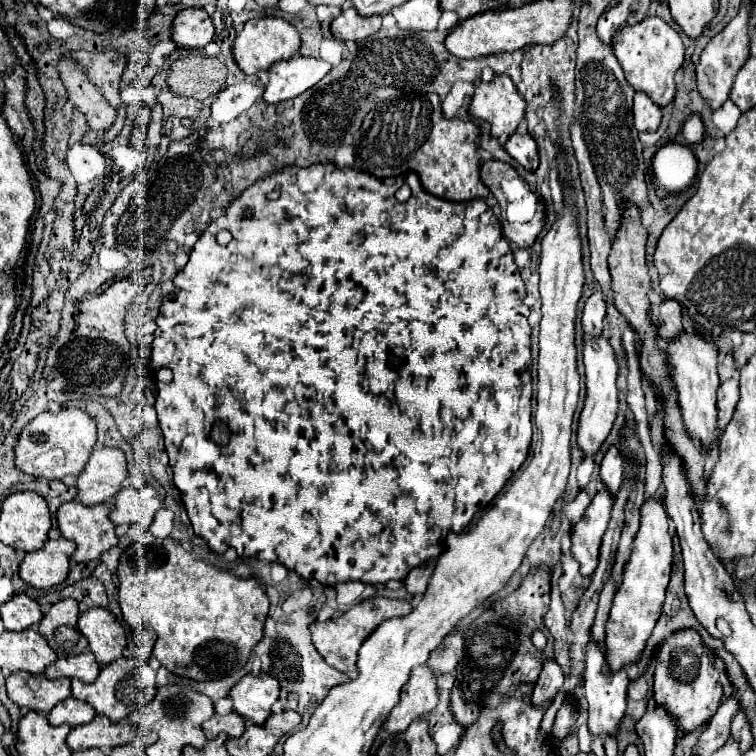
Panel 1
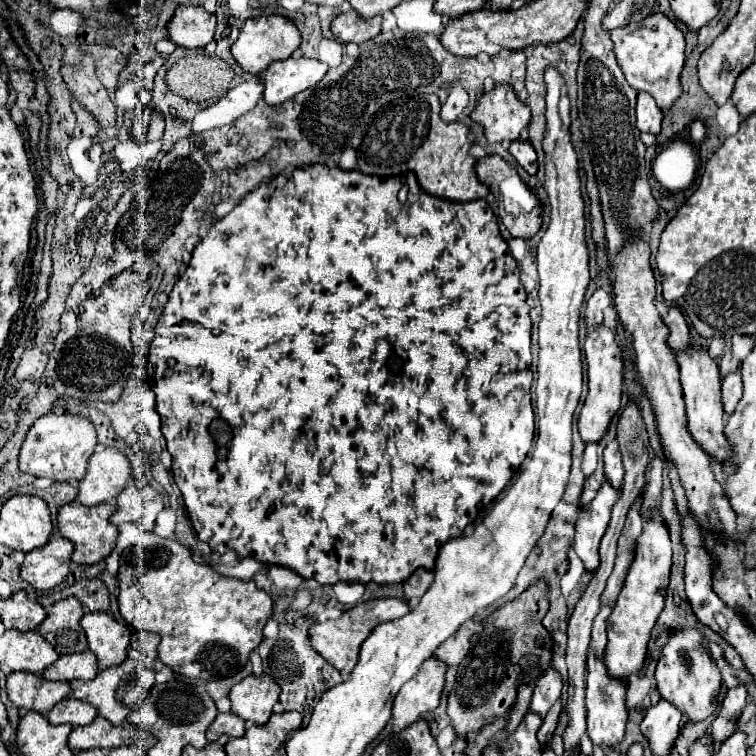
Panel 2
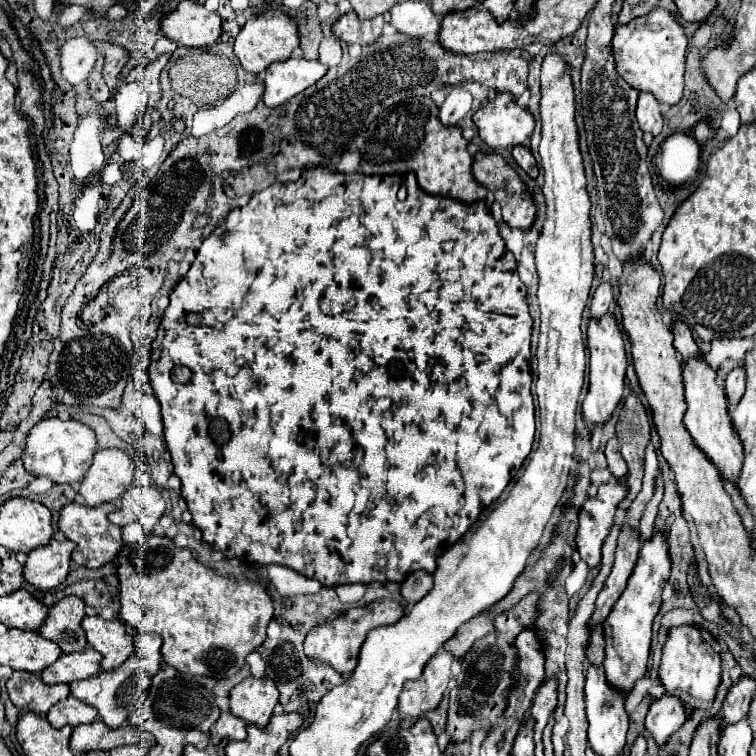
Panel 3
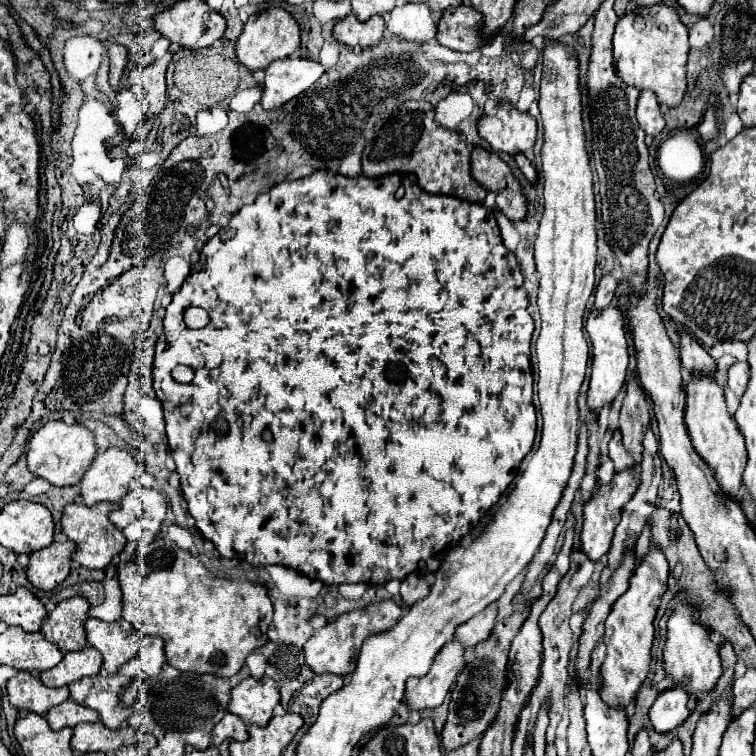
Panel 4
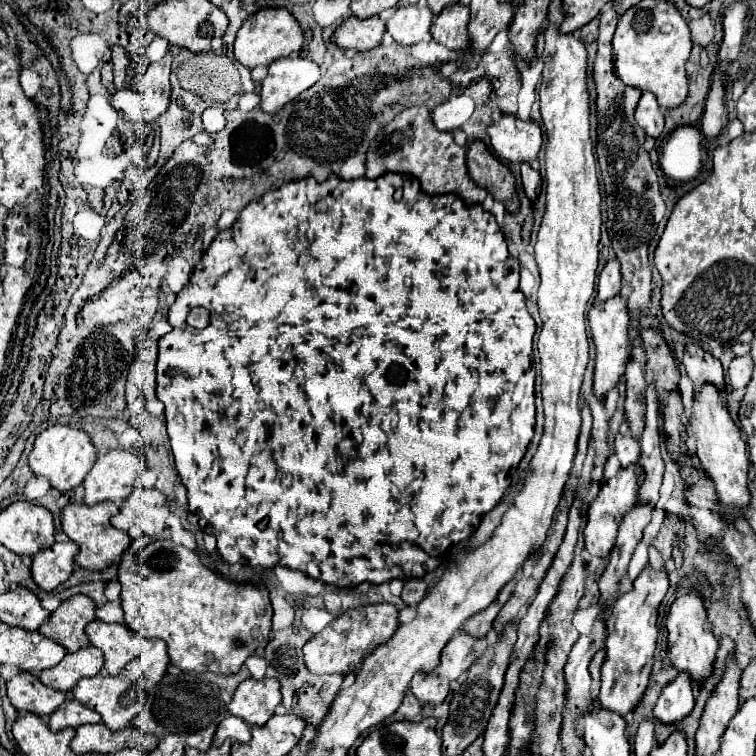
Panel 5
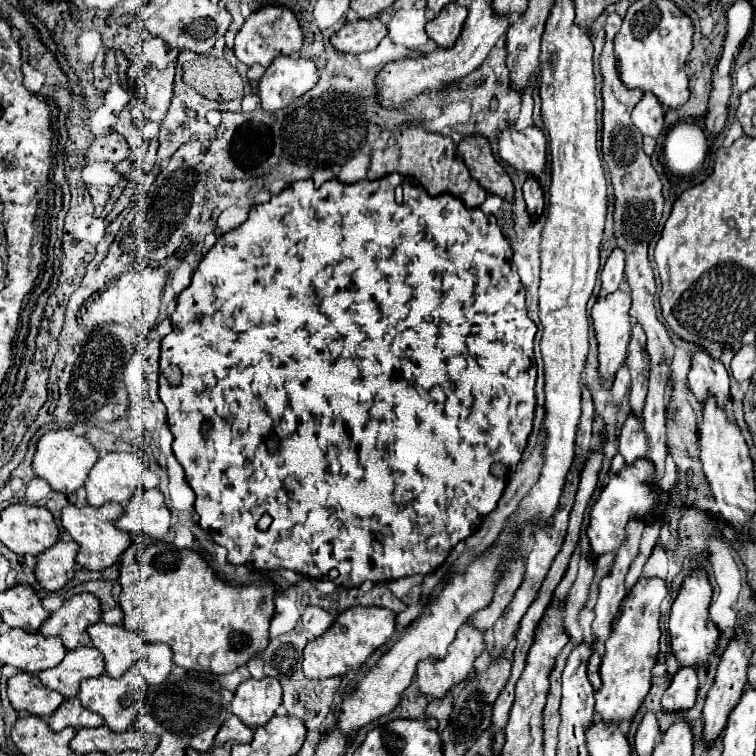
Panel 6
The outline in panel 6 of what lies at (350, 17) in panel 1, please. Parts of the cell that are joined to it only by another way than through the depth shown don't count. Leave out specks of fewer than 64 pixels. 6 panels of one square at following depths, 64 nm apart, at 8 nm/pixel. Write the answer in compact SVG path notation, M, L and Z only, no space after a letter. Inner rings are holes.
M378 18L354 20L346 22L332 38L332 46L344 54L360 54L366 50L374 50L380 40L386 36L386 26Z

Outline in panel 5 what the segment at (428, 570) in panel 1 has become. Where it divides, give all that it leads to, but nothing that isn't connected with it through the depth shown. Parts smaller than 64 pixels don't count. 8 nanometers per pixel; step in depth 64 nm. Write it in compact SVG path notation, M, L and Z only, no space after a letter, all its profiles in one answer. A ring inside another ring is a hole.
M410 578L410 580L404 582L402 600L408 606L416 606L424 596L426 596L426 582L422 578Z

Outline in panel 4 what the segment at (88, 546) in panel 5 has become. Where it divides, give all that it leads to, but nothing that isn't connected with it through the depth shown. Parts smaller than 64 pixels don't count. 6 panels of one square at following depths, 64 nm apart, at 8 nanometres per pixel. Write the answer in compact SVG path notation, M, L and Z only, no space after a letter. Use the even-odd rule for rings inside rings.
M100 502L92 508L84 506L84 504L68 504L62 512L62 532L76 544L76 552L72 554L72 560L78 562L84 568L106 568L108 564L112 564L112 560L122 552L126 538L124 534L108 520L108 512L114 510L116 504L112 502Z

